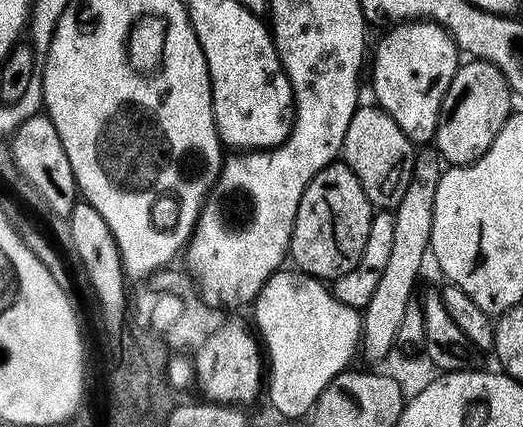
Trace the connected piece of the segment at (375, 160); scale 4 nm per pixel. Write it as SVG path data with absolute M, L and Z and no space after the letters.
M361 105L353 113L353 121L349 121L349 129L345 129L341 159L357 173L357 181L361 181L361 189L365 189L372 208L394 209L401 197L405 197L405 189L409 189L417 147L401 133L397 121L393 121L387 111L378 105L370 106Z

